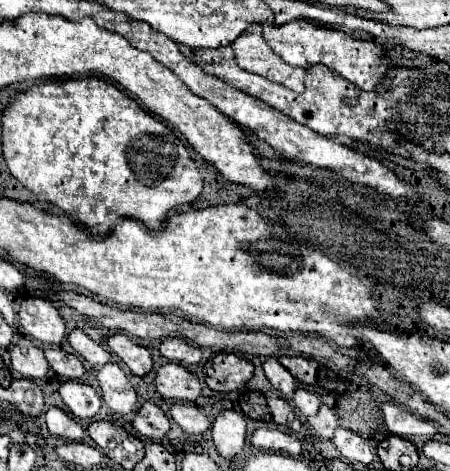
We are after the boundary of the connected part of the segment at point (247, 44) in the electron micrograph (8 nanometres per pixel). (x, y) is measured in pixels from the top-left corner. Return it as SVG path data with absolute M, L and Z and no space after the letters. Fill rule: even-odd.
M252 22L234 42L234 56L236 64L244 68L246 72L264 76L272 82L278 82L282 86L292 88L294 92L304 92L304 78L306 78L306 68L300 66L290 66L286 64L276 52L266 44L262 36L262 24Z

